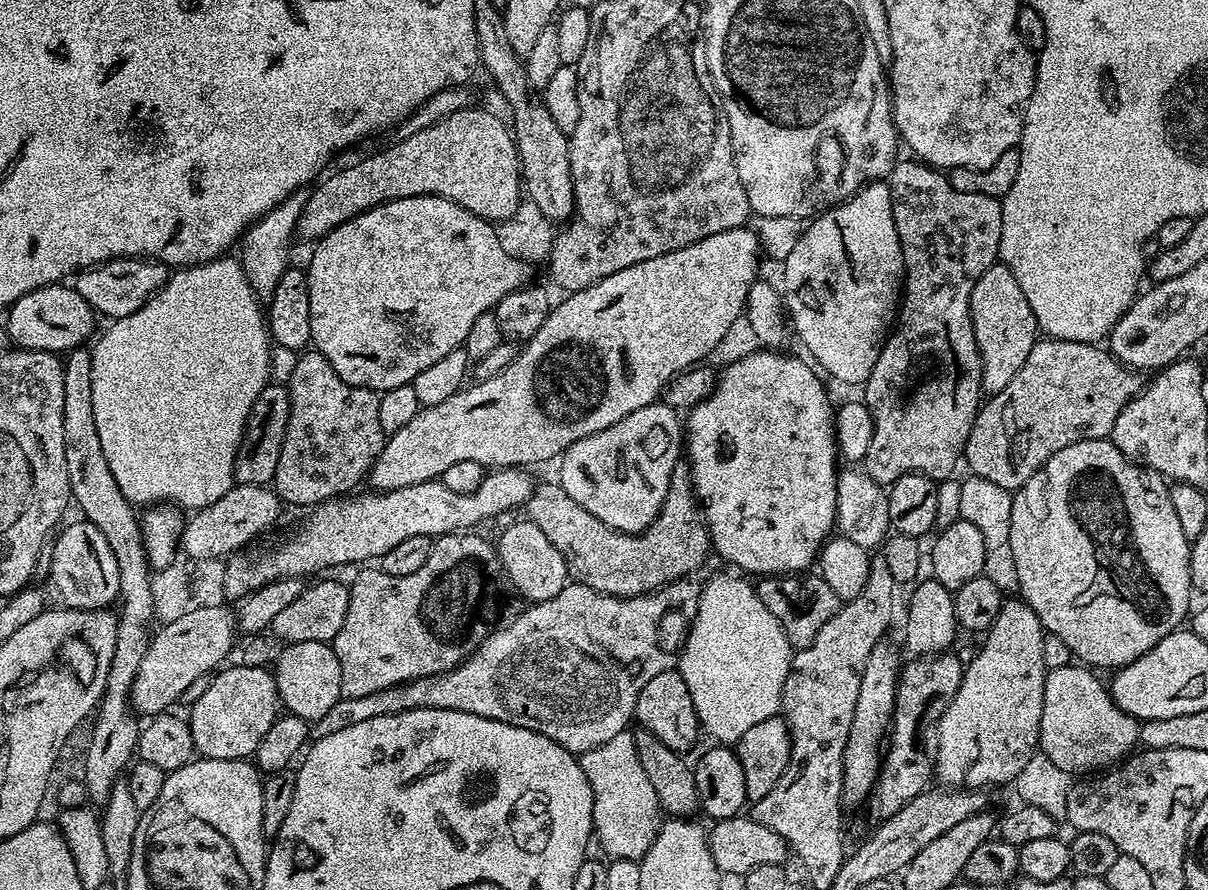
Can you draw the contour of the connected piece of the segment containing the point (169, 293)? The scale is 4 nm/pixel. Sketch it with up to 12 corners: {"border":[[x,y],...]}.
{"border":[[239,259],[111,321],[94,423],[134,506],[234,487],[270,382]]}

